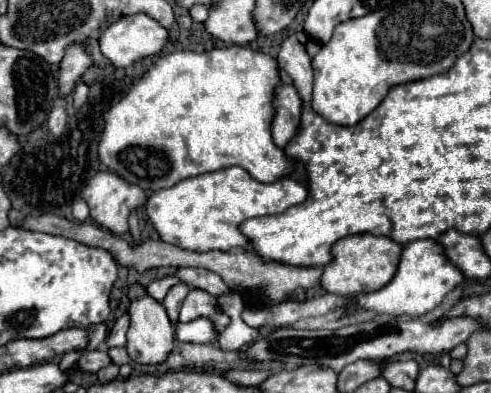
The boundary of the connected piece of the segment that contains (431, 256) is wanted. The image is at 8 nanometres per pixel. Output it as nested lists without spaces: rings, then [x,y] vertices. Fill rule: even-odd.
[[[434,239],[412,241],[412,243],[404,245],[402,259],[400,259],[400,265],[398,265],[394,279],[386,287],[374,291],[374,293],[354,297],[354,305],[350,307],[350,311],[370,309],[376,313],[390,313],[390,315],[408,313],[410,317],[422,317],[428,311],[432,311],[434,307],[438,307],[442,303],[444,295],[450,293],[452,289],[456,289],[462,281],[464,281],[464,275],[446,257],[444,247],[438,241],[434,241]]]

